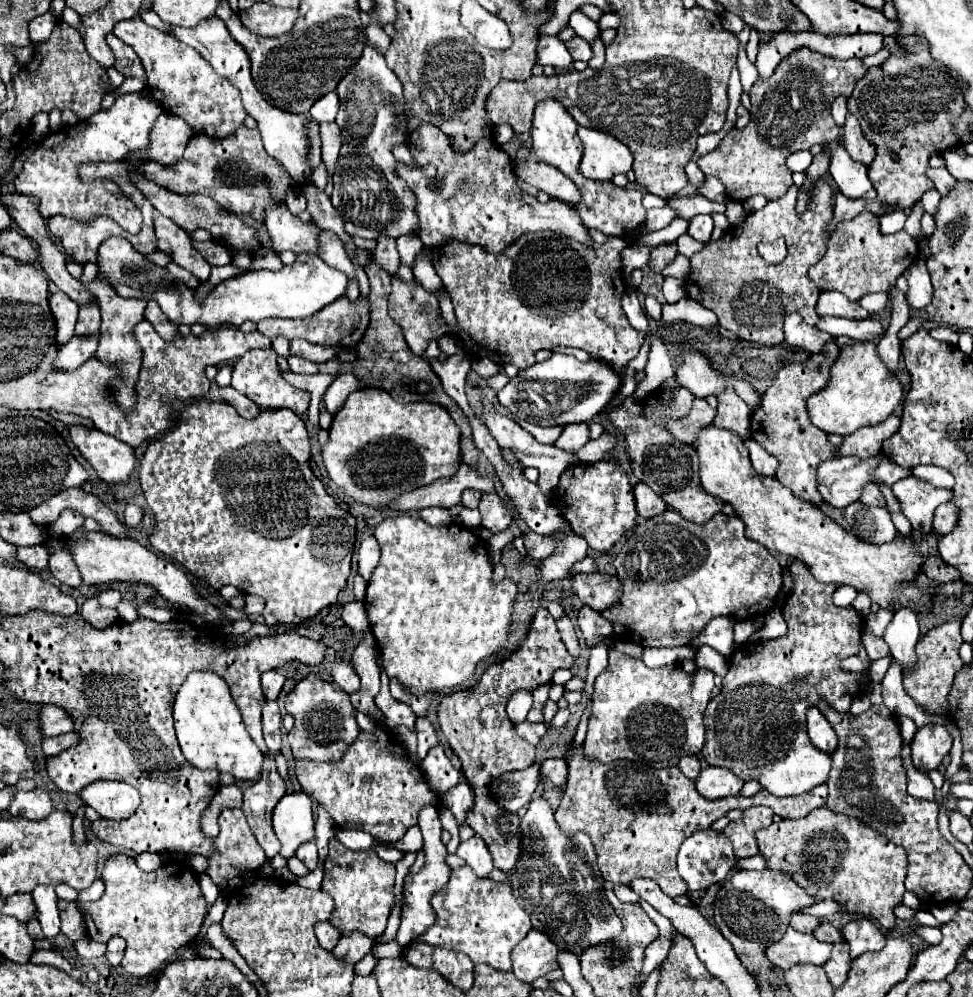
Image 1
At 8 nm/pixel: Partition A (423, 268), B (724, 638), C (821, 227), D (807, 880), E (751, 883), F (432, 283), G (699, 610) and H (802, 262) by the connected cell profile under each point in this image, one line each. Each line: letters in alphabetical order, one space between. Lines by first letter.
A F
B
C H
D
E
G

